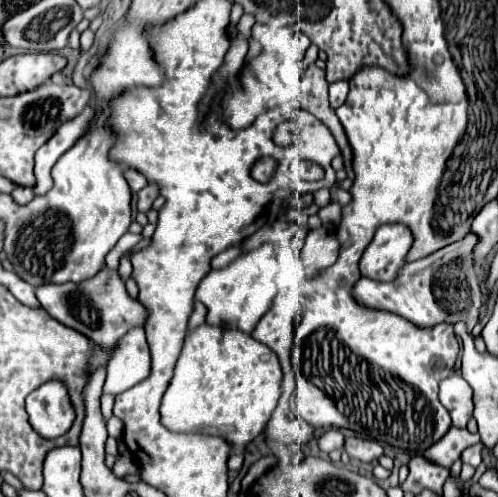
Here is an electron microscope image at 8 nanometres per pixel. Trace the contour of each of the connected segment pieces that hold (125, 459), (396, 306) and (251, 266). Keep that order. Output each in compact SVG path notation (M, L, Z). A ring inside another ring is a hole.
M126 451L124 455L120 455L116 459L114 467L112 467L112 473L116 477L120 477L120 479L126 477L126 475L130 475L130 473L138 473L138 471L140 471L140 467L138 467L138 463L136 463L136 459L134 459L134 455L130 451Z
M466 235L464 239L426 255L426 259L422 257L408 263L392 283L360 277L352 289L352 295L368 309L396 313L420 327L464 321L472 329L478 323L478 309L482 301L478 277L476 271L472 271L472 247L474 235Z
M270 243L254 249L250 253L240 255L228 267L220 271L210 271L196 289L196 299L208 307L206 323L214 327L236 329L242 333L252 333L258 319L268 311L273 303L276 289L274 289L274 273L276 273L276 257L274 247Z

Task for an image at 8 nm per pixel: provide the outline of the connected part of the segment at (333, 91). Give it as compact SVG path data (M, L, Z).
M342 79L342 81L330 83L330 103L334 109L340 107L346 101L346 97L348 97L348 81Z

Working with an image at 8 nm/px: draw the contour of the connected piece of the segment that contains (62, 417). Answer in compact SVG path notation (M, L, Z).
M50 379L34 389L26 397L26 411L30 415L30 425L46 439L64 435L76 419L68 389L58 379Z

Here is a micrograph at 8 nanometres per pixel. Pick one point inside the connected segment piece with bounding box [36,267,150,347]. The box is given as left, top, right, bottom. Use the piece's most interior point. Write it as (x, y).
(100, 307)

